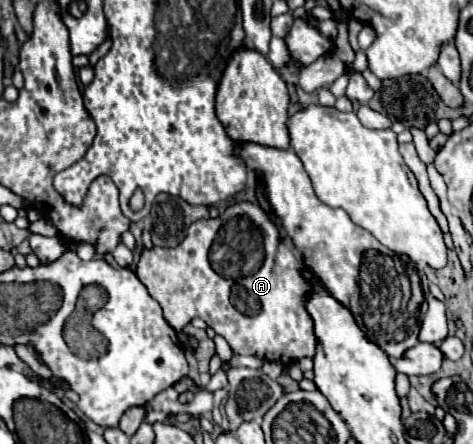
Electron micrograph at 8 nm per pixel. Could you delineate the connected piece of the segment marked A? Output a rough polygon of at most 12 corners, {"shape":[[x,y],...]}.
{"shape":[[254,202],[142,248],[136,276],[180,332],[314,358],[314,284]]}

